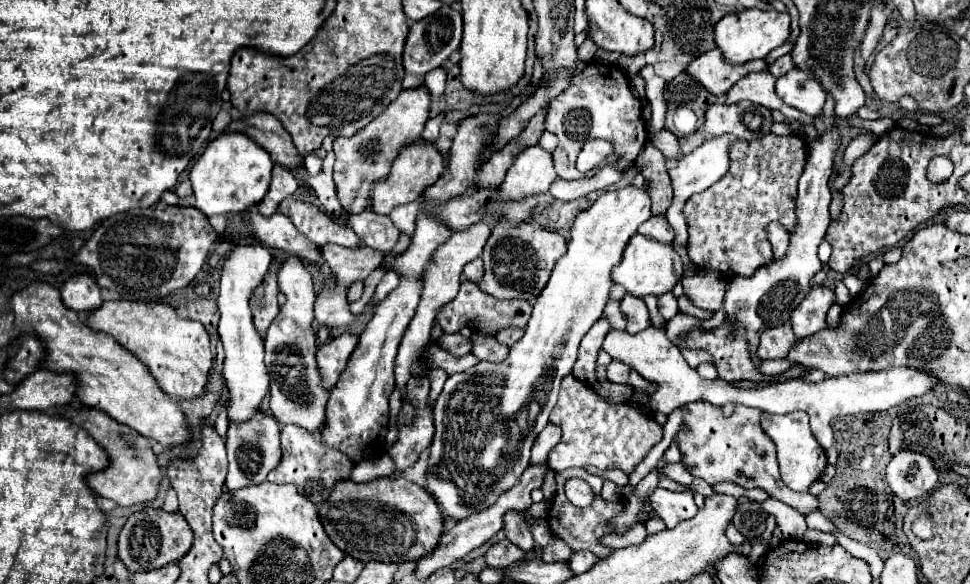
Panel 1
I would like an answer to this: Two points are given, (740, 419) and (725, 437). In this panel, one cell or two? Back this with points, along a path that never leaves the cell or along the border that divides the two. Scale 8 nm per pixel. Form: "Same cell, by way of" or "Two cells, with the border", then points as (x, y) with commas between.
Same cell, by way of (730, 426)

